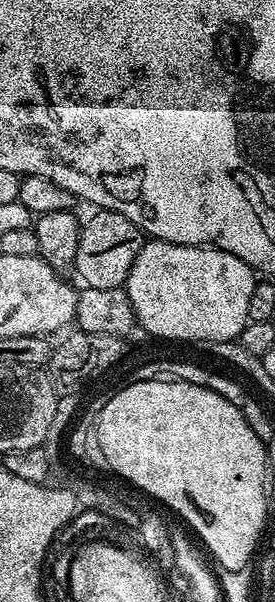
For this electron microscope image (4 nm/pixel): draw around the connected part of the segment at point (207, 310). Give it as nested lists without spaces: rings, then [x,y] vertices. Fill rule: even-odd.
[[[148,238],[144,242],[143,247],[137,253],[137,261],[133,261],[133,269],[129,269],[129,277],[125,284],[125,290],[129,301],[133,305],[133,313],[135,314],[136,324],[140,328],[144,327],[151,335],[156,335],[159,339],[205,339],[208,344],[213,342],[229,342],[238,340],[239,334],[245,329],[245,325],[249,321],[247,314],[249,313],[249,300],[253,298],[253,289],[257,282],[256,272],[245,261],[241,261],[241,257],[233,257],[233,253],[225,253],[218,247],[190,247],[189,245],[177,245],[169,241],[161,241],[160,239]]]

